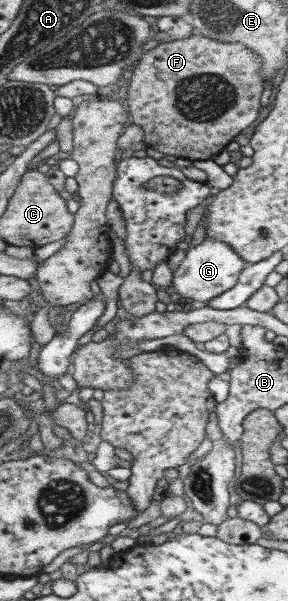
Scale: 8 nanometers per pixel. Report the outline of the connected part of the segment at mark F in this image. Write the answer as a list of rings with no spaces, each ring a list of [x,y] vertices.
[[[194,28],[187,38],[159,44],[146,52],[135,66],[125,104],[131,116],[130,122],[142,128],[144,144],[164,155],[191,161],[213,160],[258,118],[264,92],[262,71],[261,57],[242,42],[213,40]]]

